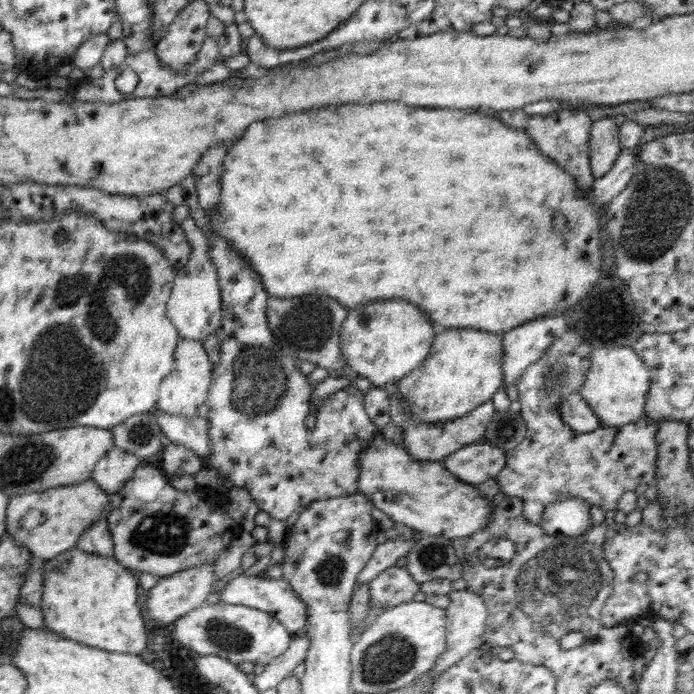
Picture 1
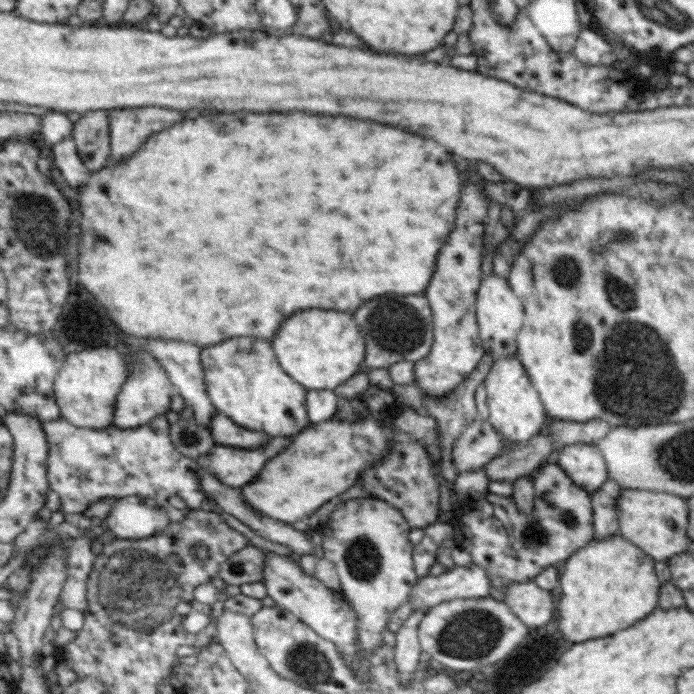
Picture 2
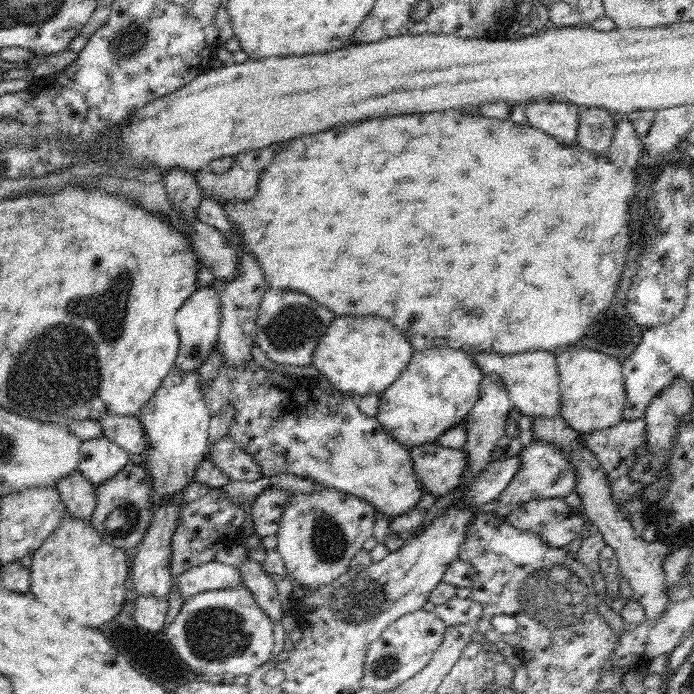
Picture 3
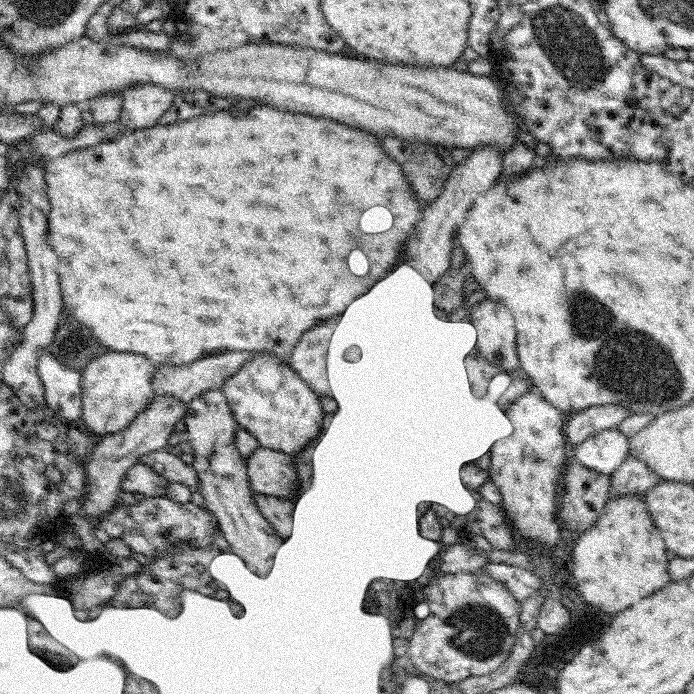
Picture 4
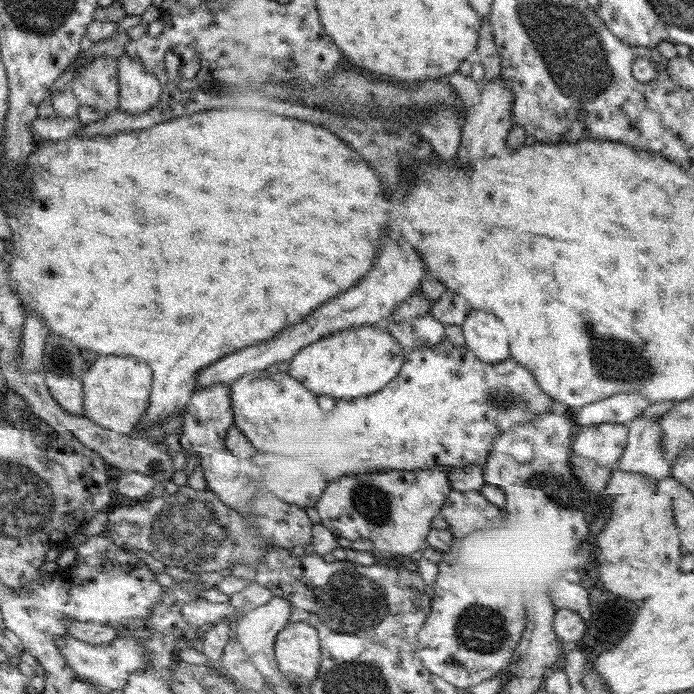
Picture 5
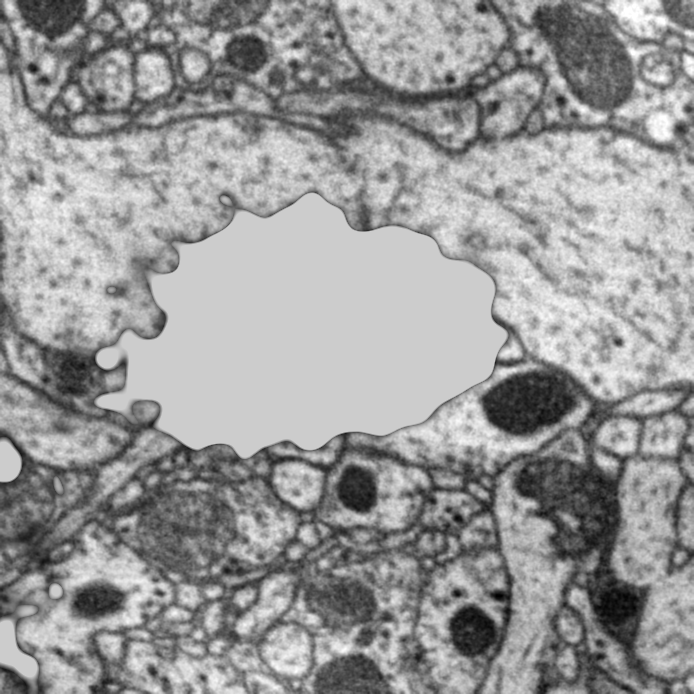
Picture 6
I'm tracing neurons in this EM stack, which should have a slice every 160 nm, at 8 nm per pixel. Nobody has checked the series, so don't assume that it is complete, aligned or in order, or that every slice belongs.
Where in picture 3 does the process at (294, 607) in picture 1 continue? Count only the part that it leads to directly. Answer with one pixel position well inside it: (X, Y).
(214, 575)

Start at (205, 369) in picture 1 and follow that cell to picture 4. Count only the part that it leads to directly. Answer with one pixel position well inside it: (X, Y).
(528, 449)

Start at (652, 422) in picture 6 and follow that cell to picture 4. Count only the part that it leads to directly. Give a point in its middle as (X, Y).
(632, 477)

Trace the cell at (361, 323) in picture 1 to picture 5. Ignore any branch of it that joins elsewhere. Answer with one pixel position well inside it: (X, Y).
(354, 363)

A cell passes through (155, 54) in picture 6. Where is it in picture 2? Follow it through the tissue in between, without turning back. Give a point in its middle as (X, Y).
(130, 128)

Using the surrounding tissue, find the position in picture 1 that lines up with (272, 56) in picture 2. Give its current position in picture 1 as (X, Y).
(421, 56)

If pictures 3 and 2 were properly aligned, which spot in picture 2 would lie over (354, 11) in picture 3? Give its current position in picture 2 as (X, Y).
(339, 11)

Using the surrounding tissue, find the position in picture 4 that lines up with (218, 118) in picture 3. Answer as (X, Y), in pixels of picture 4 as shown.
(475, 118)

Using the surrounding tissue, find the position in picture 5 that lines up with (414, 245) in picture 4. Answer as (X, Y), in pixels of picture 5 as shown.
(405, 244)

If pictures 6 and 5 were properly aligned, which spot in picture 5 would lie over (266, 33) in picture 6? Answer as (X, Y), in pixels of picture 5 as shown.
(257, 32)

